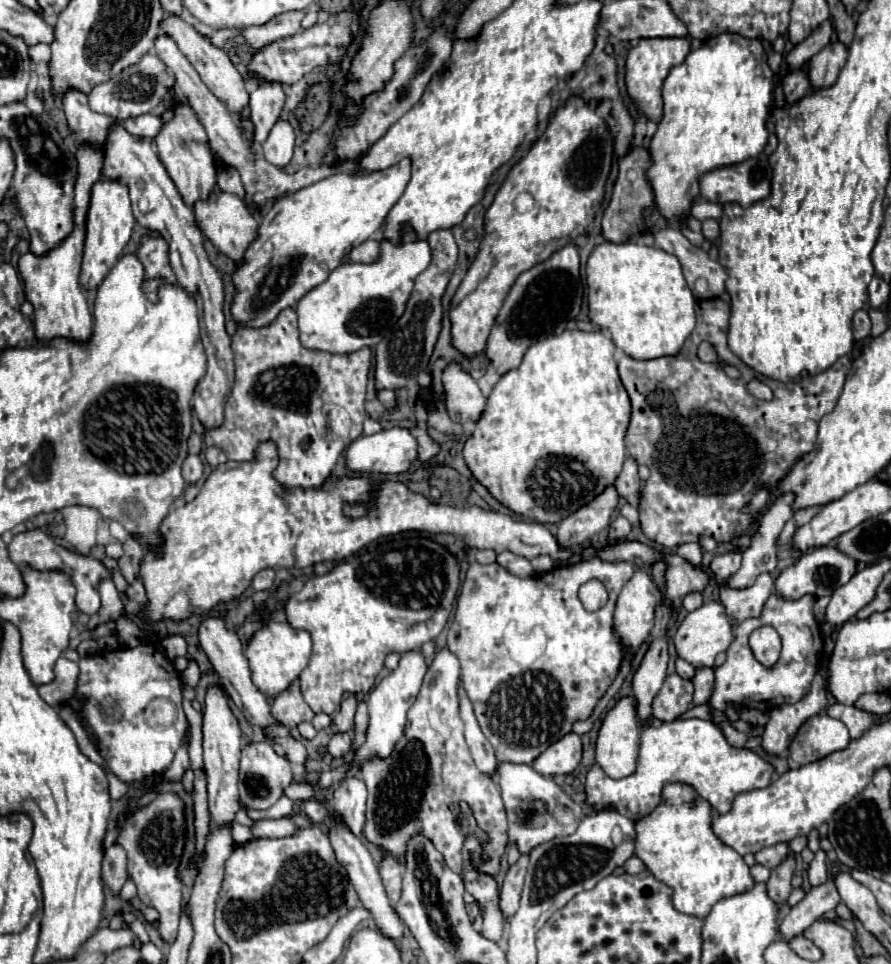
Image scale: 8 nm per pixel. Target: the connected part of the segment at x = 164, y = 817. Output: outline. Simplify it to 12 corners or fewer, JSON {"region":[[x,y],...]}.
{"region":[[159,794],[123,820],[143,904],[177,938],[185,842],[183,802]]}

